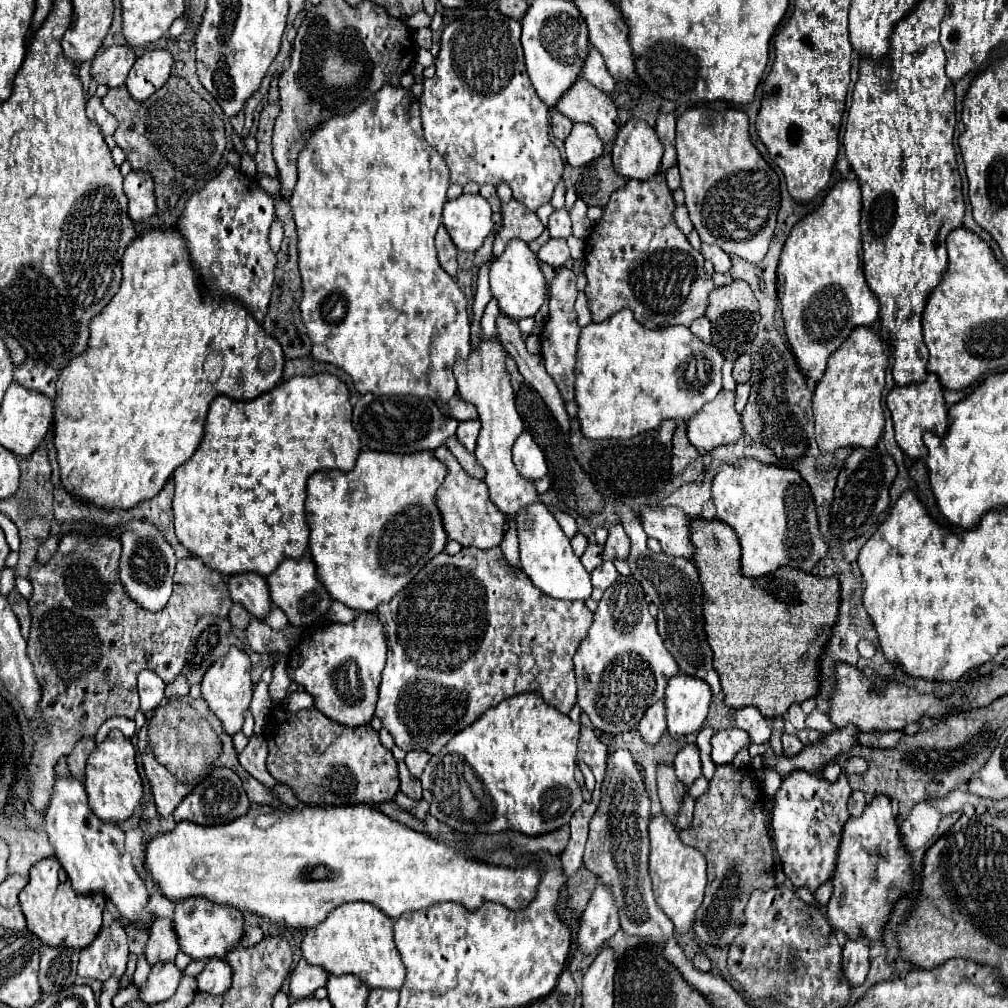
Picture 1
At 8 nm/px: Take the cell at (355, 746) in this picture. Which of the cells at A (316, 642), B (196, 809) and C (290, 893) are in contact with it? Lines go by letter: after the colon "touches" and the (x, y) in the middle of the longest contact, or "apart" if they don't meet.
A: touches (338, 721)
B: apart
C: touches (337, 806)

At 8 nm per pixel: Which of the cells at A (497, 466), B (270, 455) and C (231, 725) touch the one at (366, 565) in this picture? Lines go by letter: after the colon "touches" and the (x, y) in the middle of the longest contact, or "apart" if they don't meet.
A: apart
B: touches (306, 493)
C: apart

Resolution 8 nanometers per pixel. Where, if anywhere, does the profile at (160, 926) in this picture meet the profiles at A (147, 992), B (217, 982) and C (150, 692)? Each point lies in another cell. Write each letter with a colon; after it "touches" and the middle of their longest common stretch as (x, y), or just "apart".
A: touches (162, 961)
B: apart
C: apart

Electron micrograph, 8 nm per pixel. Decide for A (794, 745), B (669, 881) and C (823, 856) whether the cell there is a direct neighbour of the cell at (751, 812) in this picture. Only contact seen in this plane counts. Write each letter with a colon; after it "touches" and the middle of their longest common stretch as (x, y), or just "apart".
A: apart
B: touches (706, 873)
C: touches (769, 835)

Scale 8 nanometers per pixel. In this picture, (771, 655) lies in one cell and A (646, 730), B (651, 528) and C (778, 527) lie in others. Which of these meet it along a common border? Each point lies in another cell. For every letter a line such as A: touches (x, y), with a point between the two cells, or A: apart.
A: apart
B: touches (689, 537)
C: touches (740, 556)

